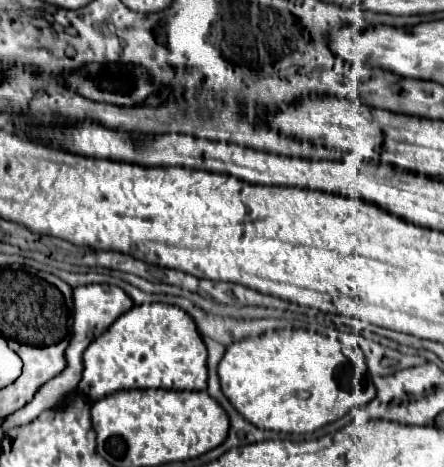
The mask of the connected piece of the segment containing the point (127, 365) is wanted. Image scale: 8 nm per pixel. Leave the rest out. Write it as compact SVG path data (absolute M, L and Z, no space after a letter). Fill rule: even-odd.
M165 303L139 305L123 313L101 337L97 337L83 353L83 377L79 393L89 401L113 395L123 389L181 389L203 391L207 387L207 347L193 323L193 319L179 307Z

